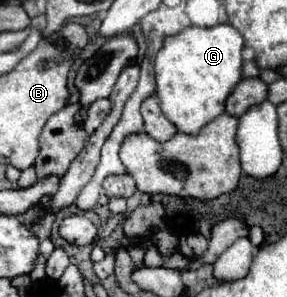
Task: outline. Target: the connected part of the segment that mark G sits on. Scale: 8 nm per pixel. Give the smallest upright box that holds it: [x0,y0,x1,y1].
[154,23,244,135]

